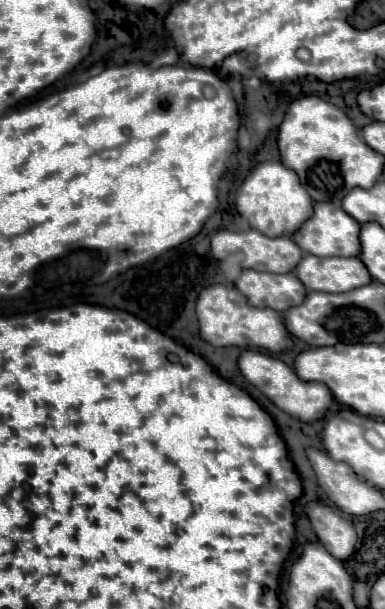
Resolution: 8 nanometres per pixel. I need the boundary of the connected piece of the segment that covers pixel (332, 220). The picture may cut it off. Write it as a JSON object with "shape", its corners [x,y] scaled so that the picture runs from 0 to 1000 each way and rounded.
{"shape":[[[818,333],[813,353],[756,386],[756,392],[792,412],[823,422],[912,422],[932,419],[932,366],[912,360],[881,337]]]}

